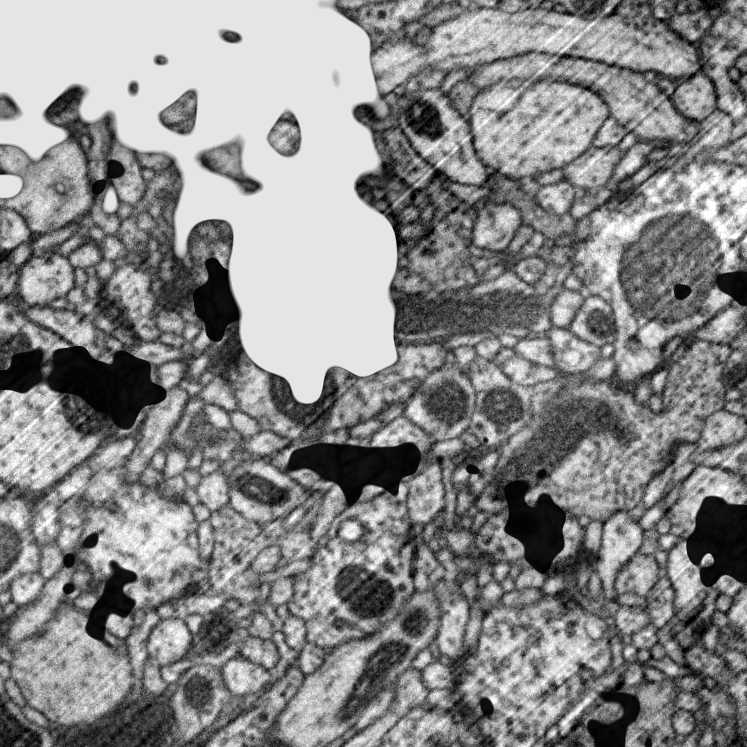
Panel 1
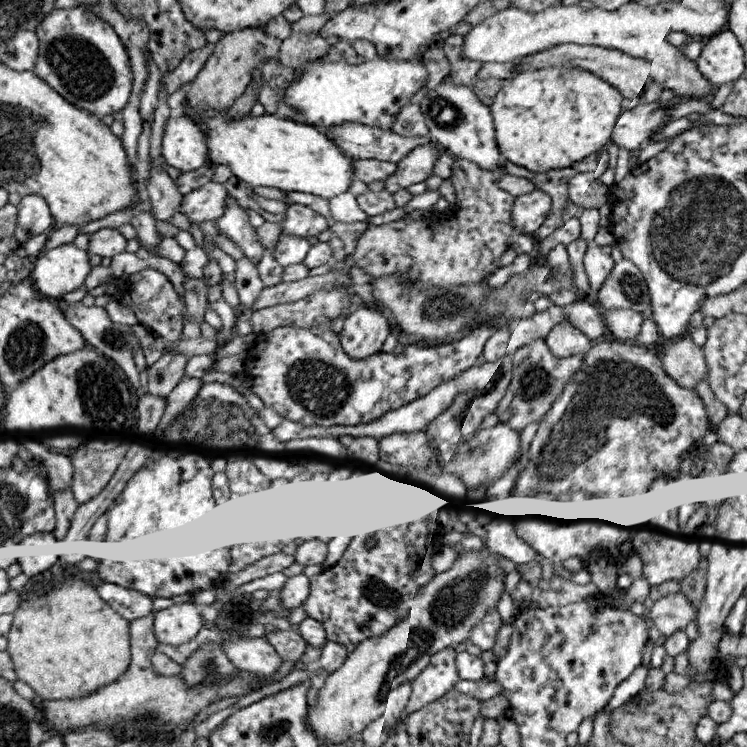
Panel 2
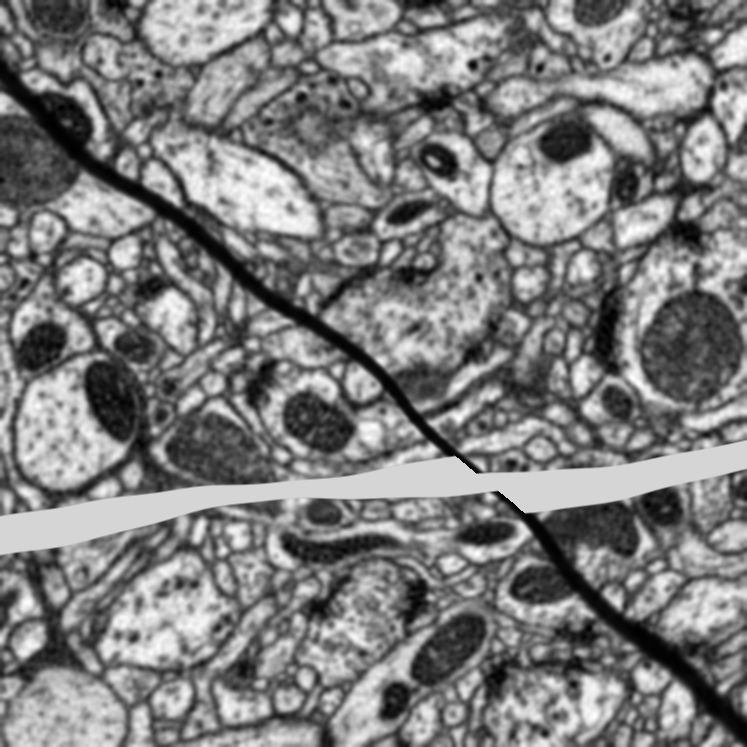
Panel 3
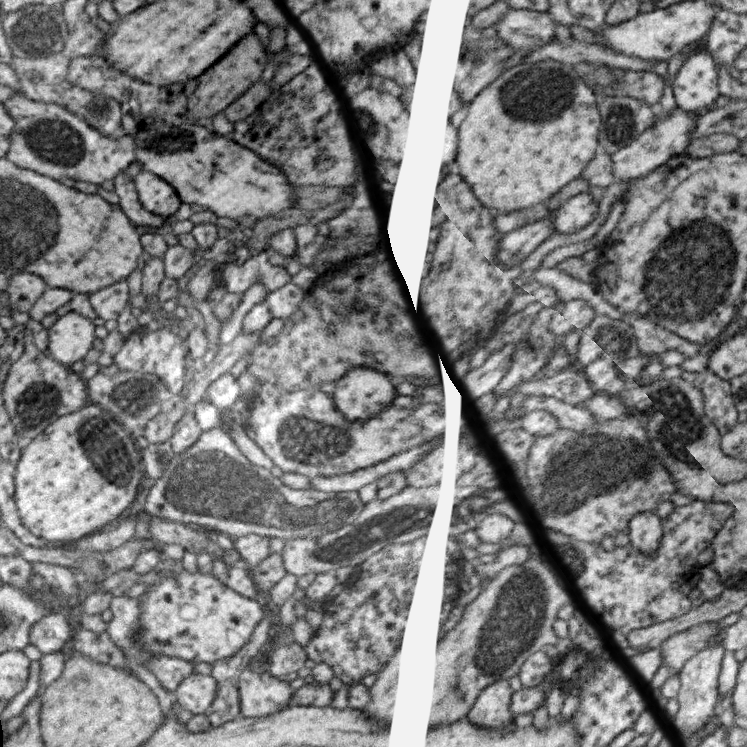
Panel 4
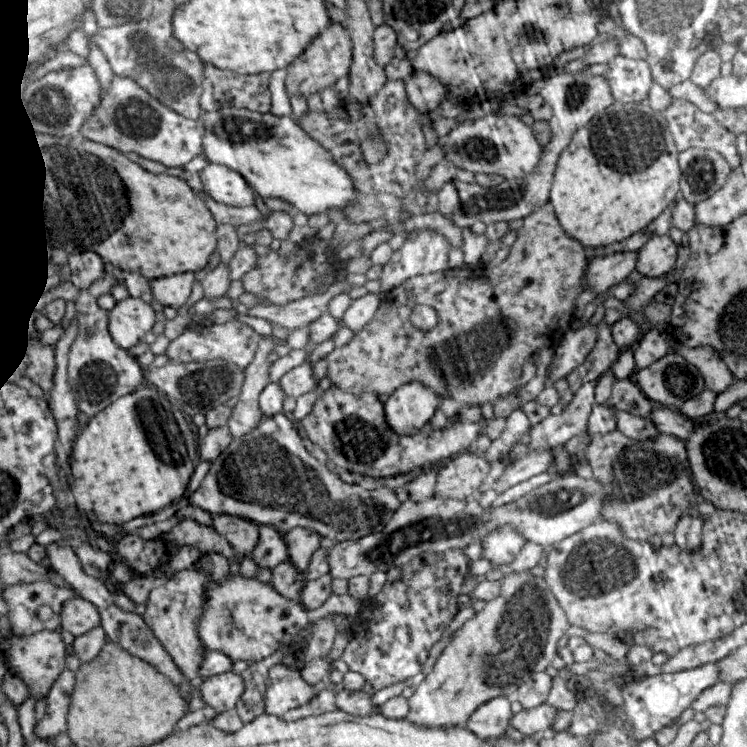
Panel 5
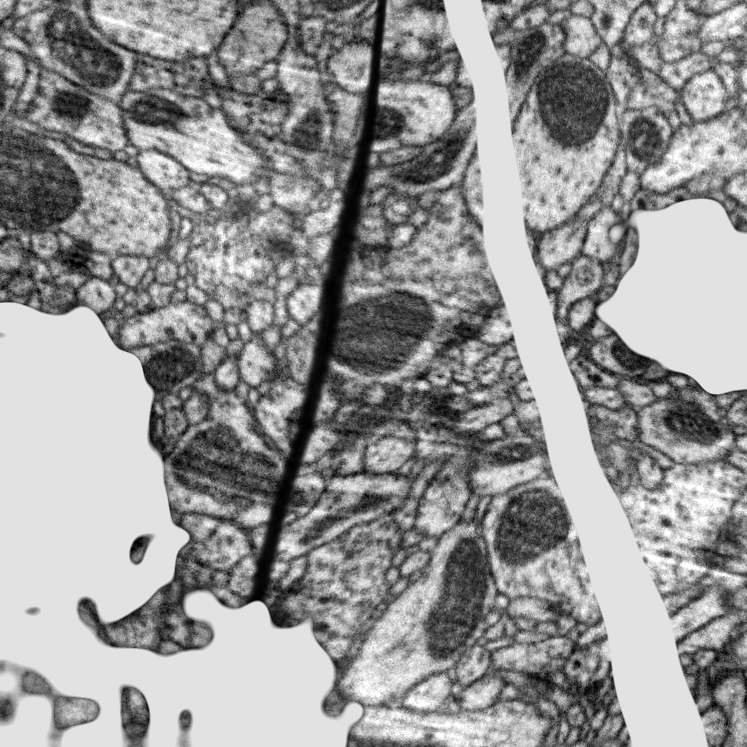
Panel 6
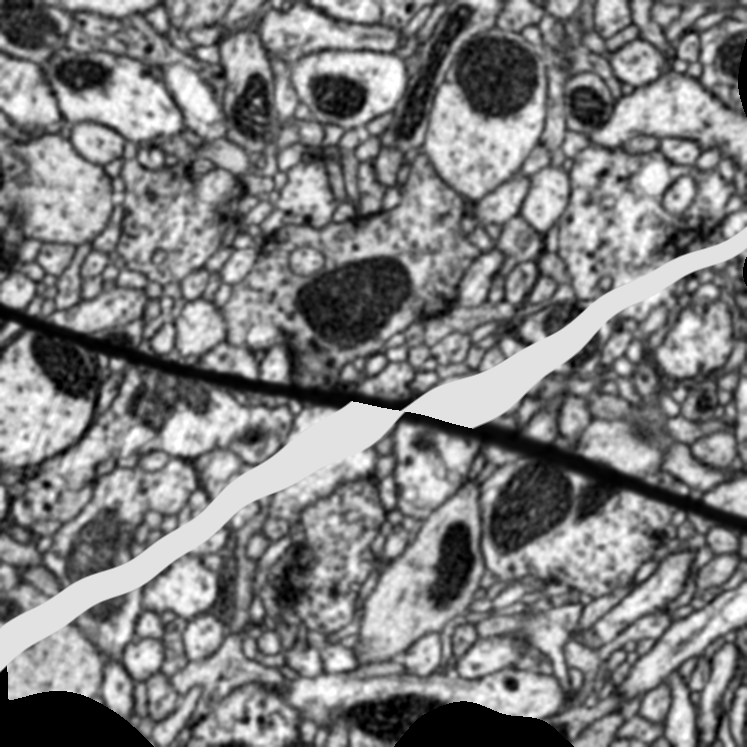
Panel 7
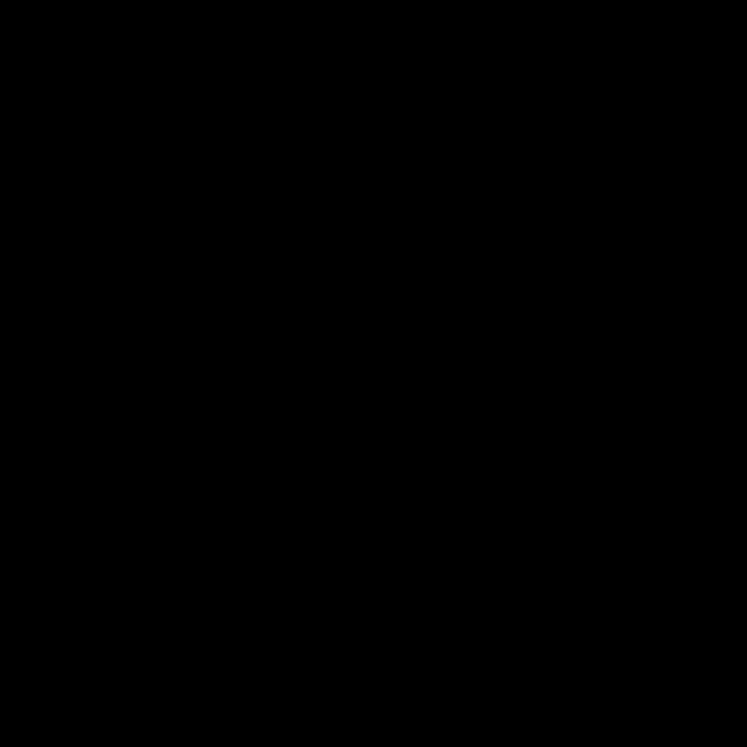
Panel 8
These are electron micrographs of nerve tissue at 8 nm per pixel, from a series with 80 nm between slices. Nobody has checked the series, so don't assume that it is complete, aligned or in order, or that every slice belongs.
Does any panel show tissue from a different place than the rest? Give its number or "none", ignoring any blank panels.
none

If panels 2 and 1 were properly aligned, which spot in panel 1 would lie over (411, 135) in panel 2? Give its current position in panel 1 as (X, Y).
(385, 134)

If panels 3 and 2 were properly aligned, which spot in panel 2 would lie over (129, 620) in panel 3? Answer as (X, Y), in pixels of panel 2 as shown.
(133, 526)

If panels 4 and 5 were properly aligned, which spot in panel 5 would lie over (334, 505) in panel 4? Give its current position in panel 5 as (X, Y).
(375, 505)

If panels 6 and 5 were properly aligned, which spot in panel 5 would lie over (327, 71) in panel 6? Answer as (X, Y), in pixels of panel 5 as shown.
(396, 87)

